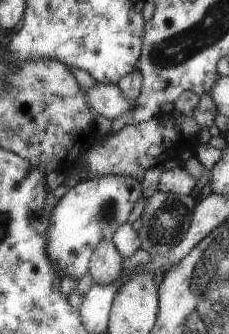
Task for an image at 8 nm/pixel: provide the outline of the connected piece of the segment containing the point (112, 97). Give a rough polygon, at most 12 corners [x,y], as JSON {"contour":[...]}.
{"contour":[[118,84],[86,92],[94,116],[113,121],[135,113],[137,101]]}

